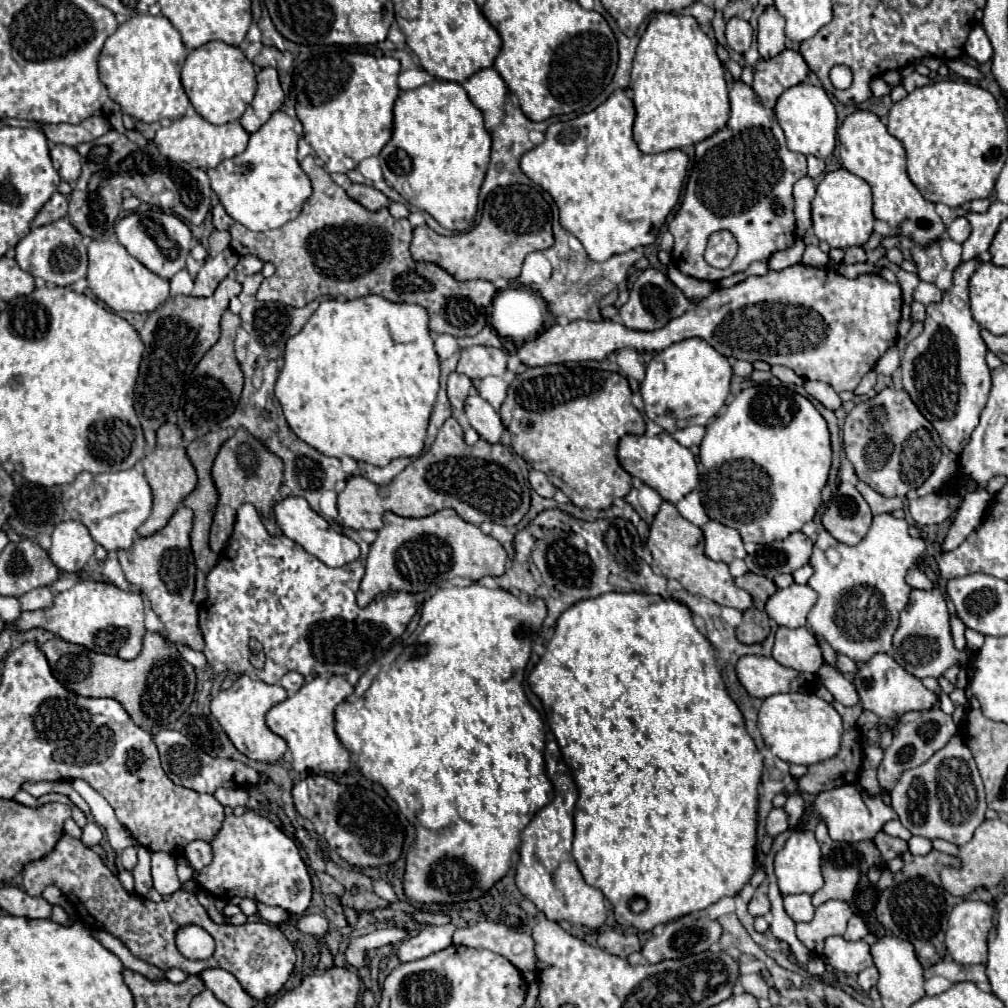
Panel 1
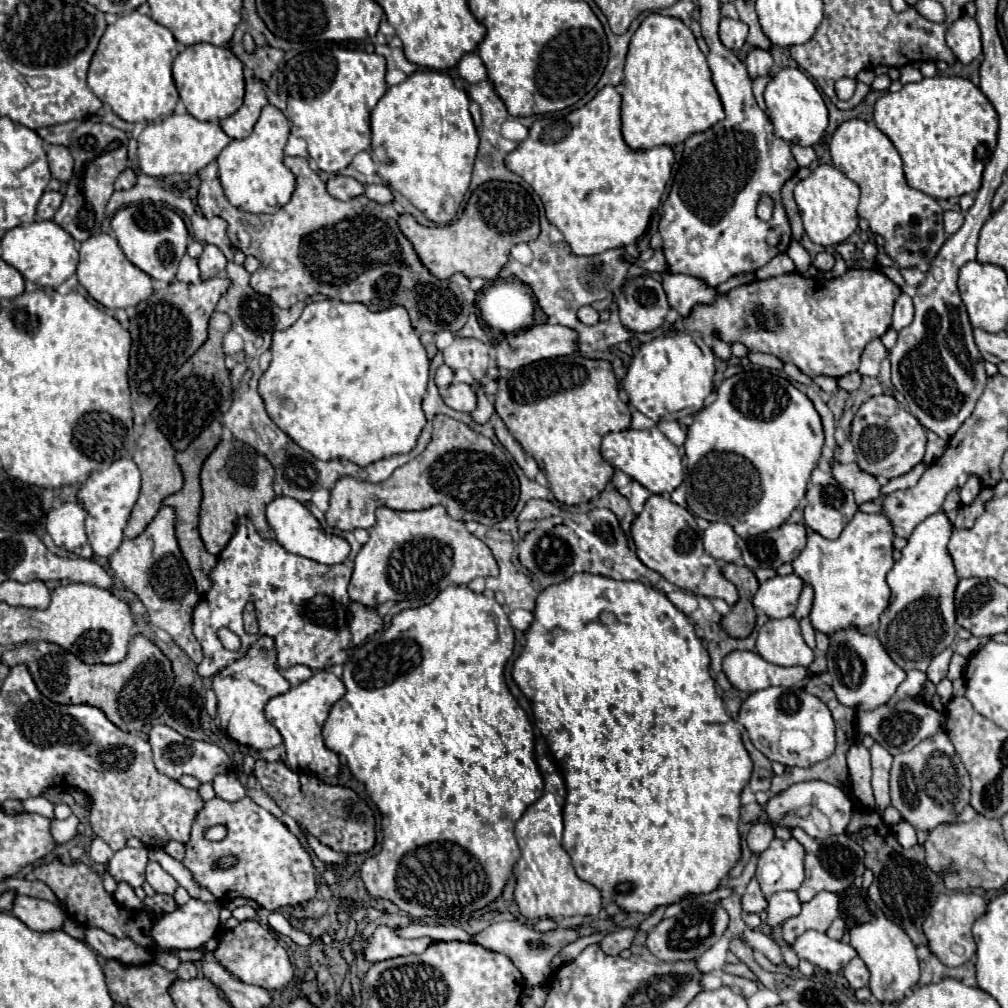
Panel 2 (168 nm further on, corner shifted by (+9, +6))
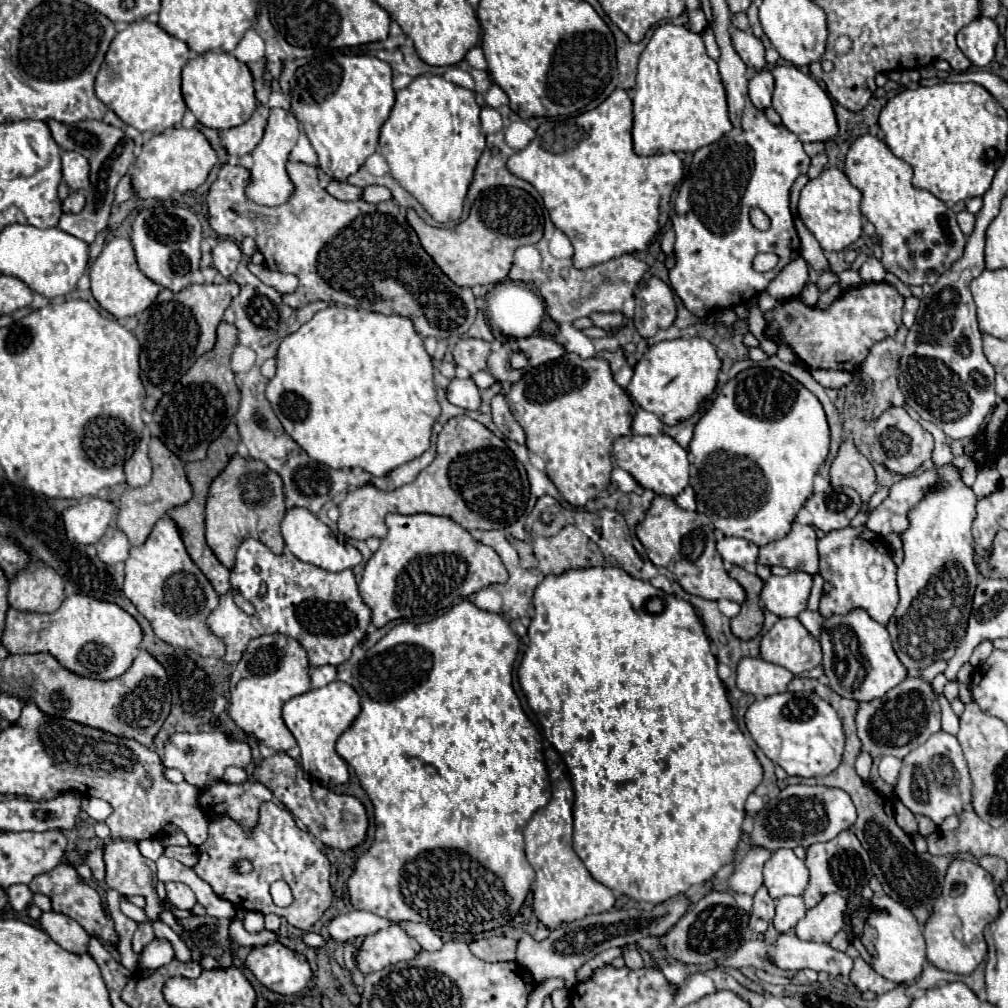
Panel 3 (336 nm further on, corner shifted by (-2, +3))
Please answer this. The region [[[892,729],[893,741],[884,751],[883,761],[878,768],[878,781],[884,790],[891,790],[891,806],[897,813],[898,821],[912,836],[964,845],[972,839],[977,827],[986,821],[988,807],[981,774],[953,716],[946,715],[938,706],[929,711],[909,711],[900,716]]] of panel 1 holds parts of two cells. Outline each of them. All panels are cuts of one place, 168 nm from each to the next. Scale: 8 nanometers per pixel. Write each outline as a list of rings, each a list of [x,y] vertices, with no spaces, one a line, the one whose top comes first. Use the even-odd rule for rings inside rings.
[[[938,706],[929,711],[909,711],[900,716],[892,729],[893,741],[884,751],[883,761],[878,768],[878,781],[884,790],[892,790],[904,771],[914,769],[928,761],[936,751],[947,745],[951,737],[959,733],[959,727],[953,716],[946,715]]]
[[[960,733],[951,737],[947,745],[936,751],[928,761],[914,769],[904,771],[898,777],[890,796],[891,806],[897,813],[898,821],[911,832],[912,836],[926,837],[930,840],[943,839],[961,846],[972,839],[977,827],[986,821],[985,813],[988,811],[988,807],[981,774],[979,774],[969,746],[966,745],[966,740]]]

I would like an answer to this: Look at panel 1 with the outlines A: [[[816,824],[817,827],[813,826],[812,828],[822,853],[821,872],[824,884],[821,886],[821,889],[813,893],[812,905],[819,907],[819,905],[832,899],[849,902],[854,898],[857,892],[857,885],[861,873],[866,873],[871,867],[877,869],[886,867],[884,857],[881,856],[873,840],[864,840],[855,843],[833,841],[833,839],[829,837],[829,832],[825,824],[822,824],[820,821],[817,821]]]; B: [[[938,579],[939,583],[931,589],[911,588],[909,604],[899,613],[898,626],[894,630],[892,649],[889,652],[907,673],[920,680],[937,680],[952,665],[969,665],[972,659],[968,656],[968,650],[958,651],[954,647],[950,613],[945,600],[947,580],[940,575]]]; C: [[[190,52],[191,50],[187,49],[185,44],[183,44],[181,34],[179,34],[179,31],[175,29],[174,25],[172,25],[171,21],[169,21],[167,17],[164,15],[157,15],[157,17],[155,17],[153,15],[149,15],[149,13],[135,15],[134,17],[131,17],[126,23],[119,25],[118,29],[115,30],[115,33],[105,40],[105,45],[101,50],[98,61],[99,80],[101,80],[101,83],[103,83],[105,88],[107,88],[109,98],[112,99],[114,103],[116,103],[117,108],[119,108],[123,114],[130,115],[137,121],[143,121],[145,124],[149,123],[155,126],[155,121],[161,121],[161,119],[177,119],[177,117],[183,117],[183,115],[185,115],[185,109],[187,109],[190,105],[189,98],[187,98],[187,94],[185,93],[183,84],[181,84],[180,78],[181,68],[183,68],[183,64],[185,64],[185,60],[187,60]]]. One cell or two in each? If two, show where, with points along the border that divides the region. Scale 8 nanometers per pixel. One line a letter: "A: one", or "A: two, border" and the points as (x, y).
A: one
B: one
C: one

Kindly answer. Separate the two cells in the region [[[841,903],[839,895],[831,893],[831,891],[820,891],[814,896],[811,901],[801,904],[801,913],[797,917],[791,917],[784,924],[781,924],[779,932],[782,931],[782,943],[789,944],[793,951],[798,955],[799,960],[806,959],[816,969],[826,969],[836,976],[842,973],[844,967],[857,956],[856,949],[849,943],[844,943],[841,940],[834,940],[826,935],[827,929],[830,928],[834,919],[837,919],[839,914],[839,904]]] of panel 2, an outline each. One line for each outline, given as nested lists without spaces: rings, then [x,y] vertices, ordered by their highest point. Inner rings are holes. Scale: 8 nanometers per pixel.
[[[820,891],[811,901],[801,904],[800,915],[791,917],[780,926],[779,932],[782,931],[784,937],[782,943],[791,945],[808,930],[826,932],[840,915],[840,903],[839,895],[831,891]]]
[[[808,930],[791,944],[799,960],[806,959],[816,969],[826,969],[836,976],[857,956],[856,949],[849,943],[834,940],[826,932]]]

